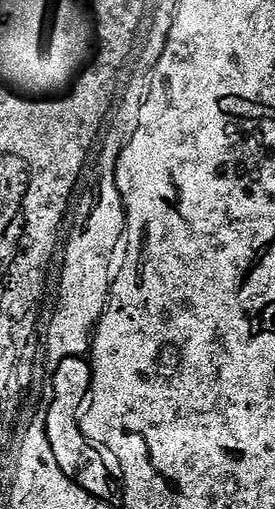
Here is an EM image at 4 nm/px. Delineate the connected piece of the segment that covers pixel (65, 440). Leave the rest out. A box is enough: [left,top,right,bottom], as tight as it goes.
[46,356,121,478]

